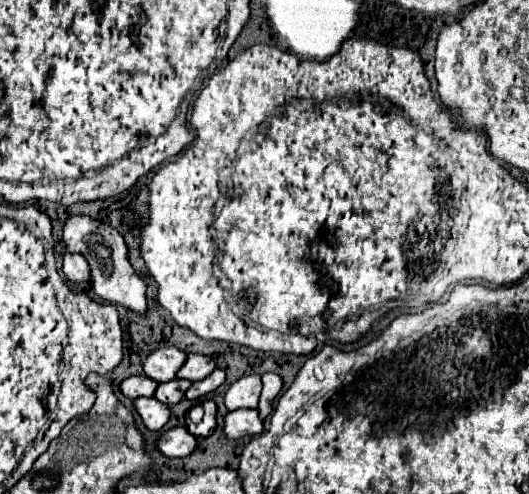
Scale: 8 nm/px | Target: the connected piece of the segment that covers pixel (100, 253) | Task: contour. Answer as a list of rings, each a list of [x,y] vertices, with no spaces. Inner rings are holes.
[[[68,216],[62,226],[62,236],[64,236],[64,244],[68,252],[82,254],[88,260],[92,268],[92,288],[96,296],[100,296],[102,300],[110,304],[122,304],[140,314],[146,310],[146,284],[134,272],[128,260],[126,242],[118,230],[90,216]]]

